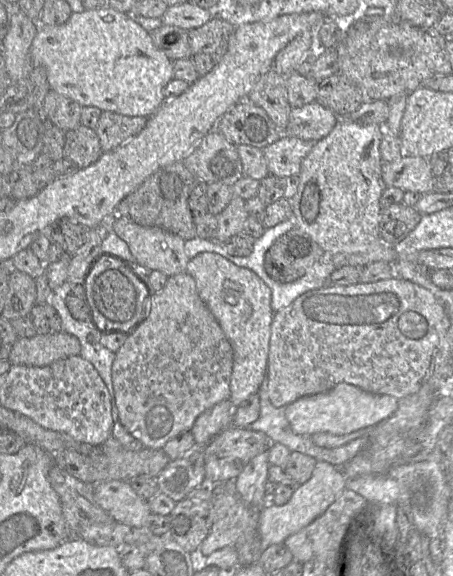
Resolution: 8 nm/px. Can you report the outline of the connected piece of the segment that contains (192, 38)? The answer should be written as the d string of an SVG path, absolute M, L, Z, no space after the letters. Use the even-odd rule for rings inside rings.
M211 18L203 26L189 30L188 37L192 55L209 54L217 63L219 58L222 58L226 53L230 36L235 28L225 20Z

